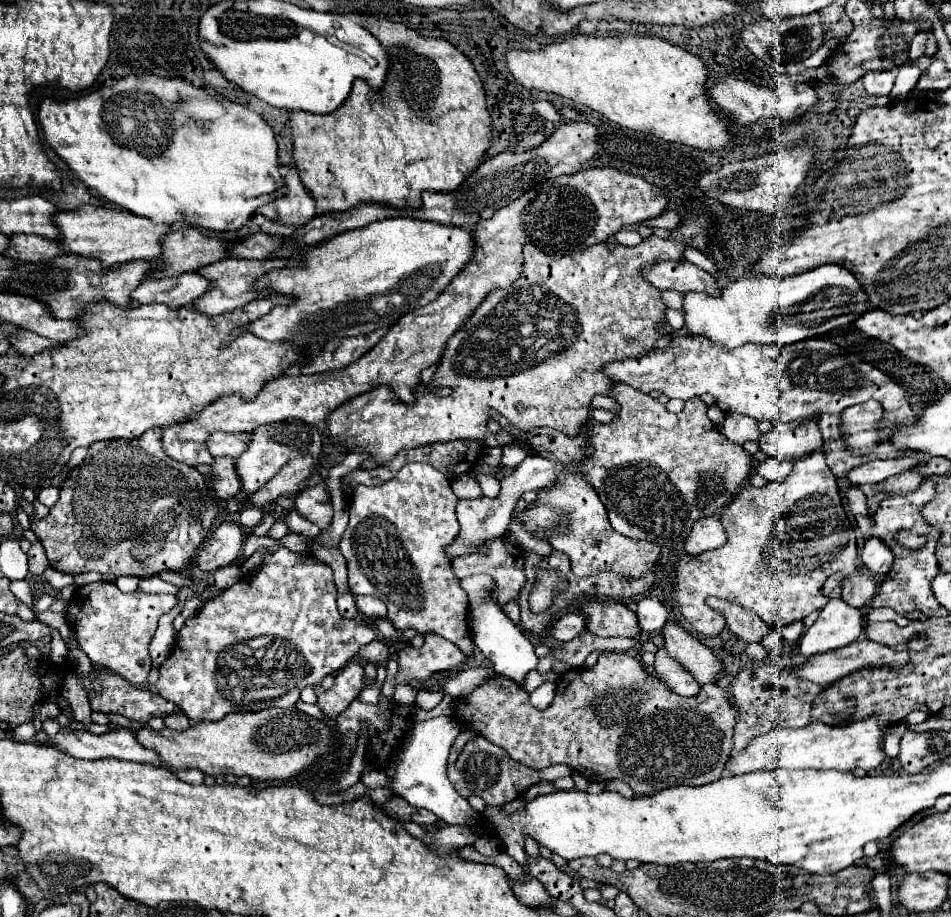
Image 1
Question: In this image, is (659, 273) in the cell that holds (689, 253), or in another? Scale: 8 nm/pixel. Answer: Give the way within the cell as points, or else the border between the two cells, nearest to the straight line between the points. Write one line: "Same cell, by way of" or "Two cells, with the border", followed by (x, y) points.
Two cells, with the border (684, 260), (689, 261), (694, 265), (697, 265), (700, 269), (703, 269), (704, 271), (710, 273), (710, 275), (712, 275), (713, 277), (716, 277)

